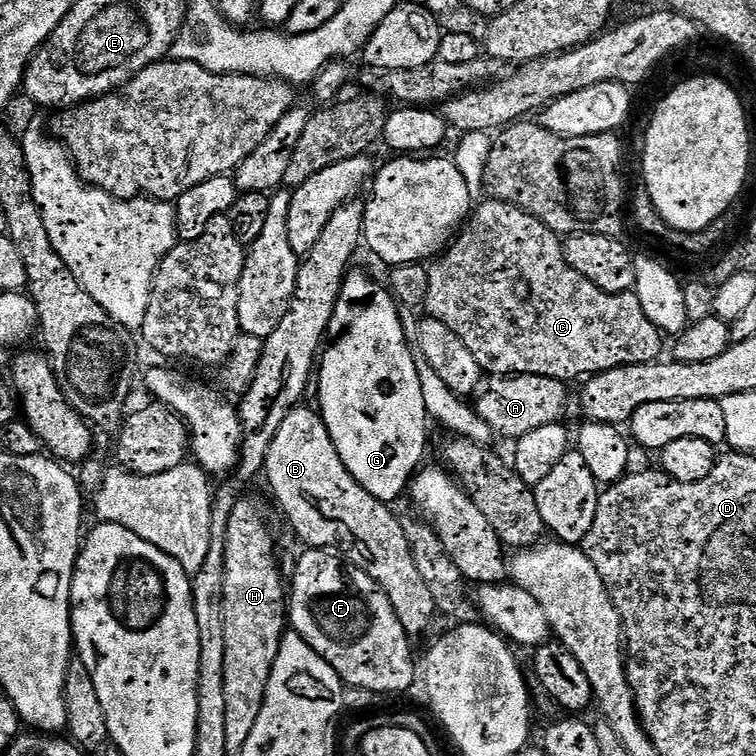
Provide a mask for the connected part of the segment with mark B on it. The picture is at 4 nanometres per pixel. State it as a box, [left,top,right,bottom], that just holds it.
[263,406,438,638]

